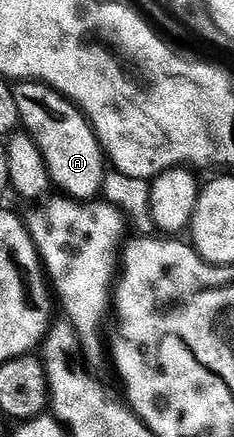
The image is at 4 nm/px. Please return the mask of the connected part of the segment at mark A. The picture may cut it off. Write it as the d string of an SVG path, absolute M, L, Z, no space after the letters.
M47 86L36 89L36 102L18 99L20 123L26 135L38 146L56 189L79 201L94 201L103 191L107 173L107 157L98 142L97 133L77 105L70 103Z

